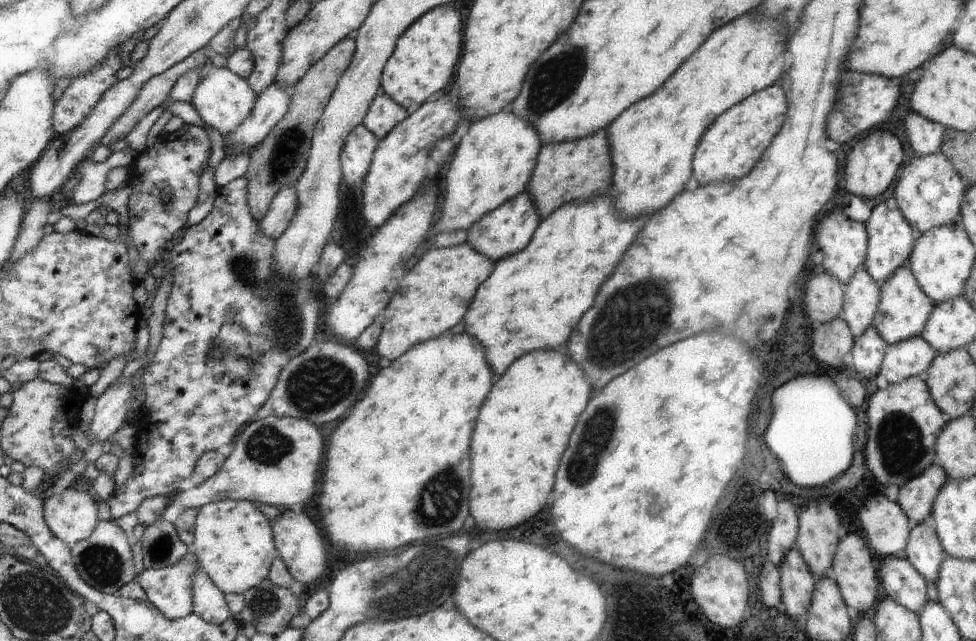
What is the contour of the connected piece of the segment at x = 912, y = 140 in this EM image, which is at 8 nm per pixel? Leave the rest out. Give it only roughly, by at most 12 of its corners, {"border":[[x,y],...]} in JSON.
{"border":[[915,111],[907,142],[919,156],[937,152],[946,130]]}

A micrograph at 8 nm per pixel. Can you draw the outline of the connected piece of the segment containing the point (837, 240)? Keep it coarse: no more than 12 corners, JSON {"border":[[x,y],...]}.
{"border":[[839,210],[815,226],[821,266],[847,284],[864,266],[864,223]]}

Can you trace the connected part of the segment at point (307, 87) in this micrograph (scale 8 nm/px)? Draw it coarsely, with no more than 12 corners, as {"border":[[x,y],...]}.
{"border":[[341,40],[293,88],[287,116],[252,150],[261,222],[307,170],[314,130],[356,51]]}

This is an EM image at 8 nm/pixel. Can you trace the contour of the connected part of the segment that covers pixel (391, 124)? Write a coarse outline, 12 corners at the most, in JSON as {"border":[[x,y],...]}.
{"border":[[382,92],[363,123],[381,141],[409,112]]}

